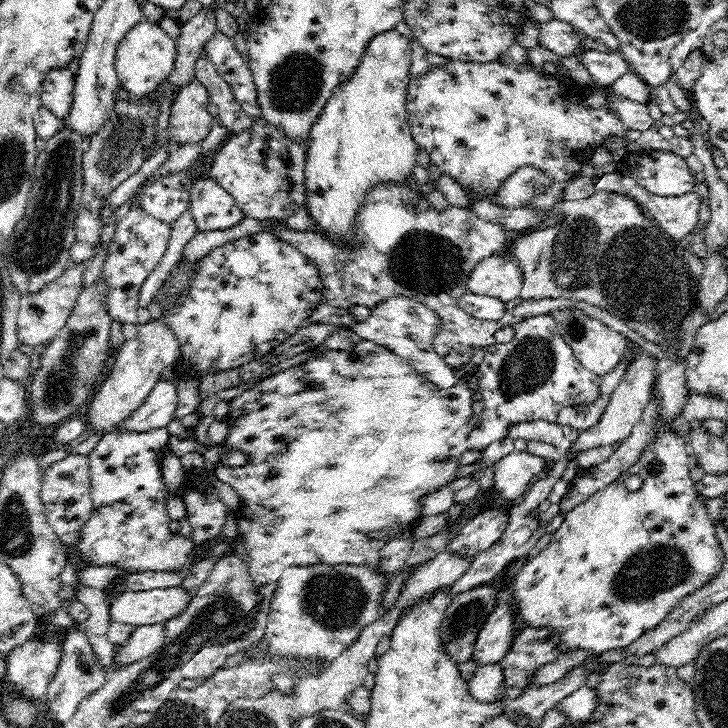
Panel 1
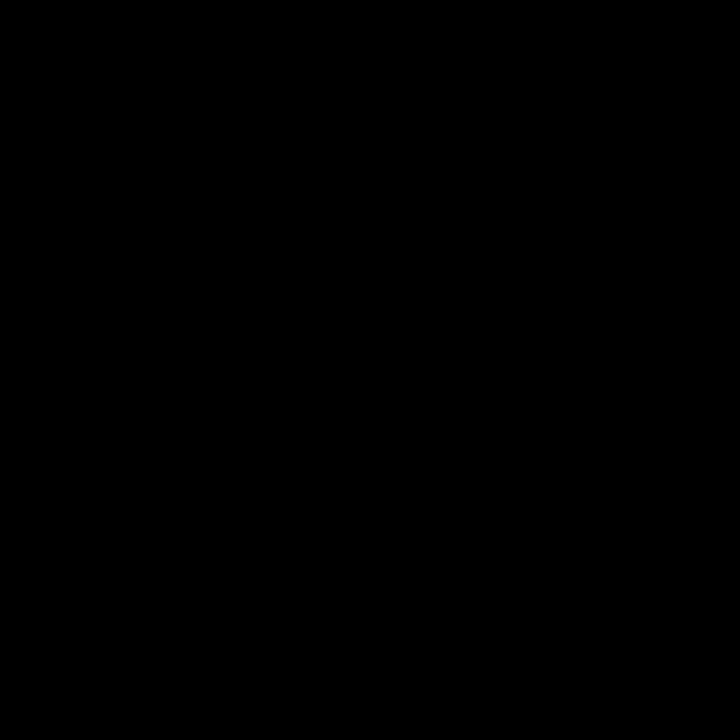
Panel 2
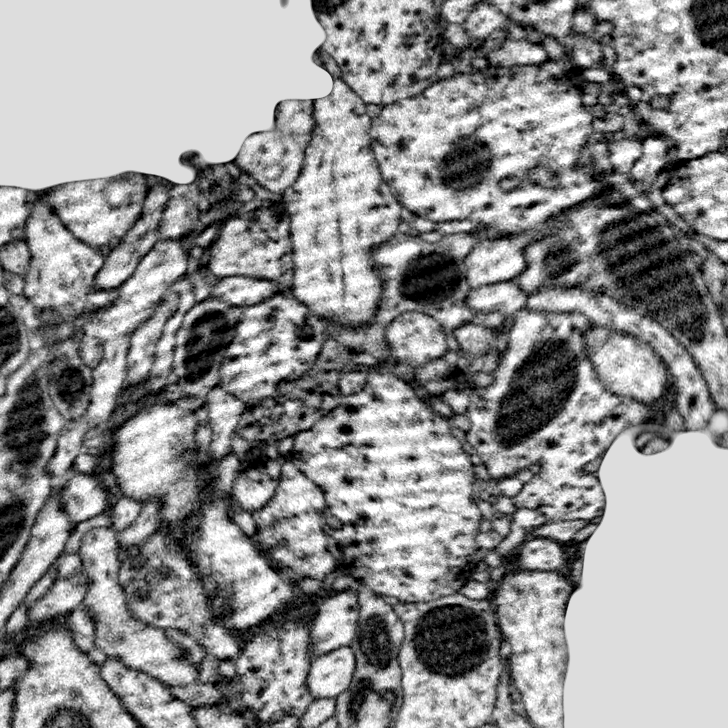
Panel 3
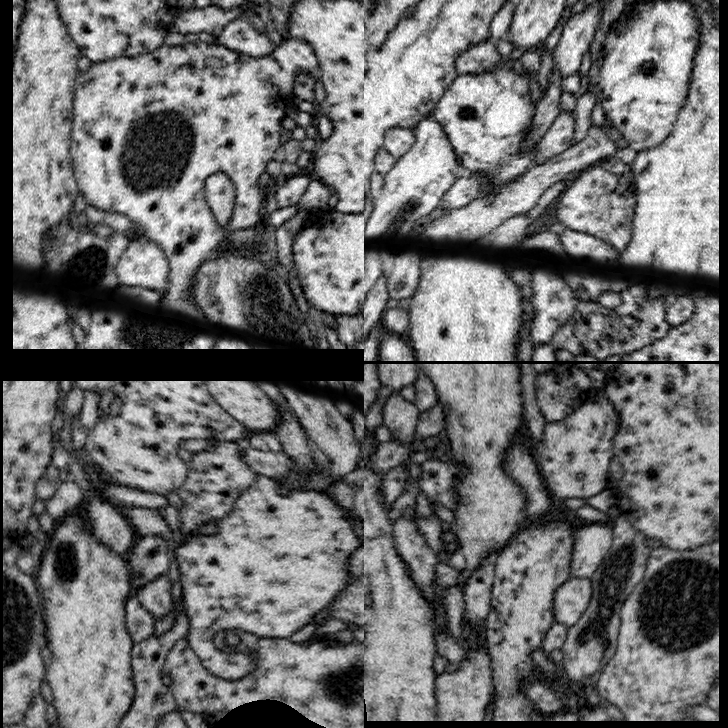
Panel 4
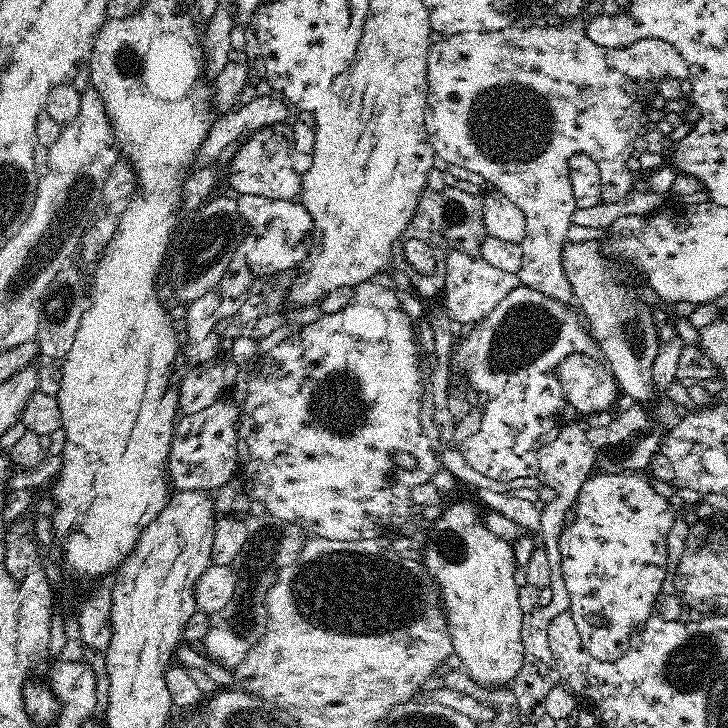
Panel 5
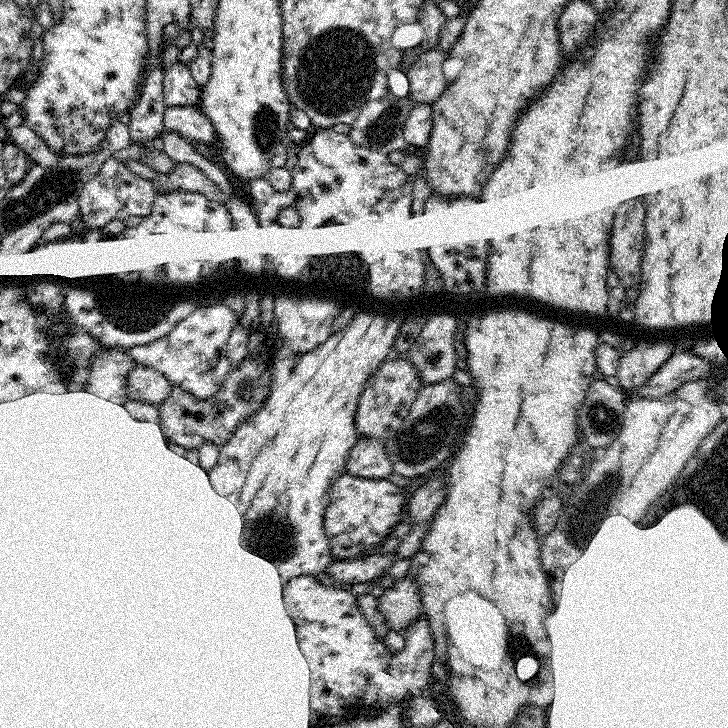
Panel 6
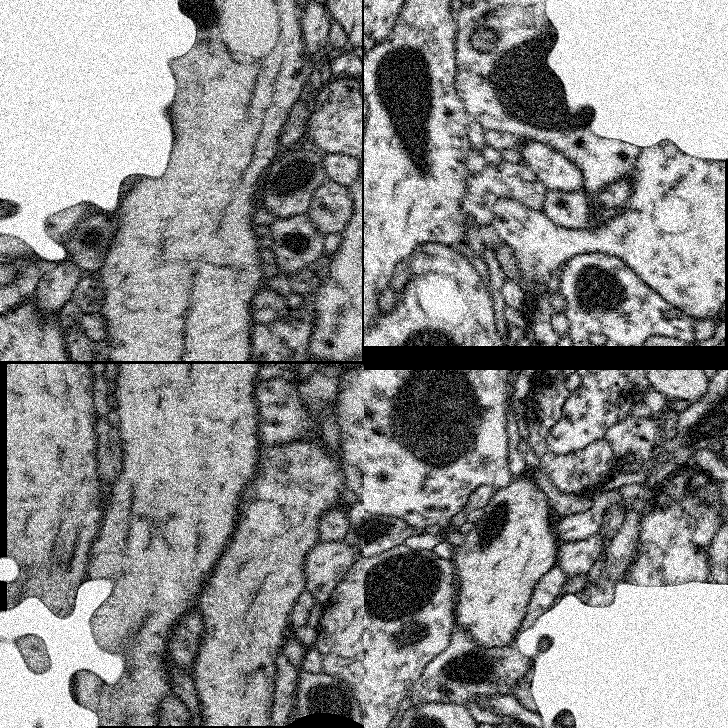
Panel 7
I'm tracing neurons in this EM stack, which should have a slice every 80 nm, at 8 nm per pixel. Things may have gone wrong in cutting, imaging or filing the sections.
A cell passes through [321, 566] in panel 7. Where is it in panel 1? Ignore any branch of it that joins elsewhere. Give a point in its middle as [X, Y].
[155, 606]

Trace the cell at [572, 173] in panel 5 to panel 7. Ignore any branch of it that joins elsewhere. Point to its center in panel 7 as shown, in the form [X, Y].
[702, 227]

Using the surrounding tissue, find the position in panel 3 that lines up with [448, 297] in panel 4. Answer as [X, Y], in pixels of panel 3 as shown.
[137, 437]

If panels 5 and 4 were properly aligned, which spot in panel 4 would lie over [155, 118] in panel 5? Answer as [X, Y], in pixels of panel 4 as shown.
[488, 155]

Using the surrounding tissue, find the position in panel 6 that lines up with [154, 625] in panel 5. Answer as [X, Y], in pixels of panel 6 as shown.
[508, 36]

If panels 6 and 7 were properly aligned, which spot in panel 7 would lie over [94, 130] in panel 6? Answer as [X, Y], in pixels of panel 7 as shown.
[664, 491]

